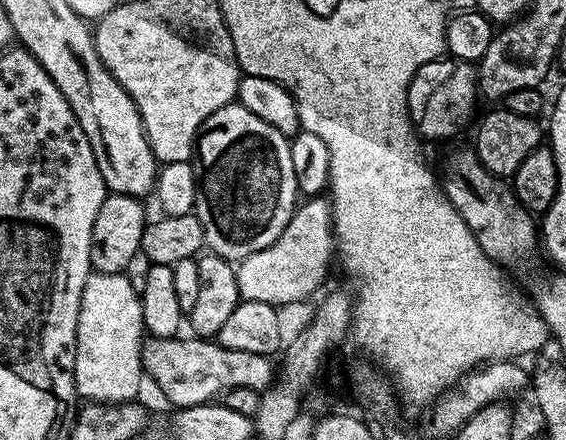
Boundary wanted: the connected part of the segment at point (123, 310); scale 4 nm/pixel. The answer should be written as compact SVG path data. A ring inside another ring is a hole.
M90 272L81 296L81 310L77 324L75 347L75 383L77 396L89 403L129 403L141 389L143 366L141 347L143 326L141 324L141 298L131 287L124 273Z

